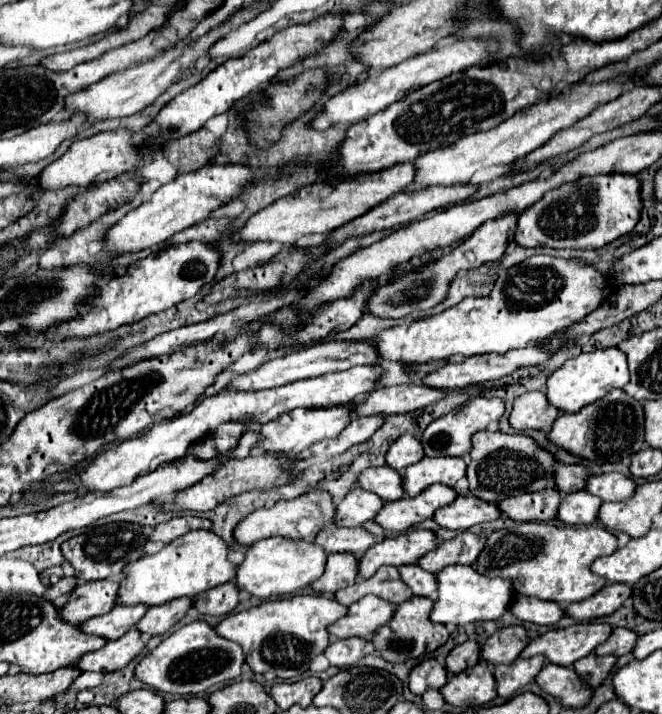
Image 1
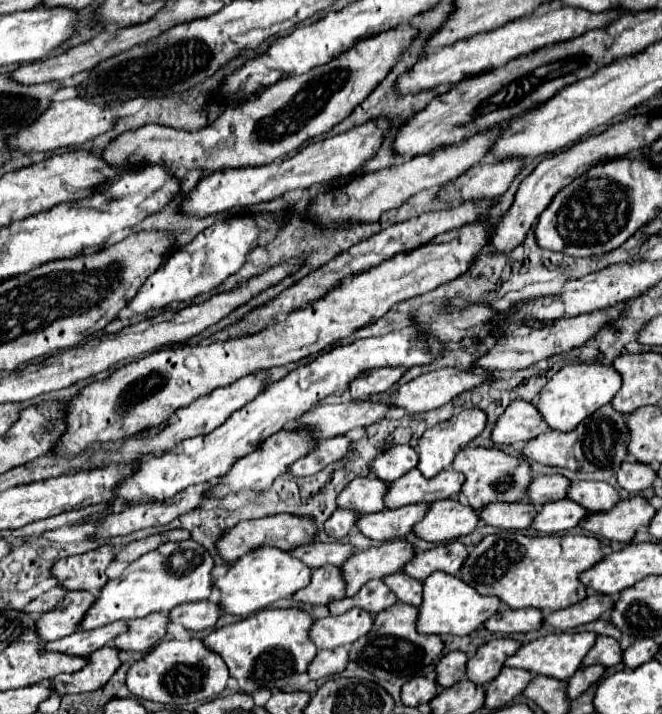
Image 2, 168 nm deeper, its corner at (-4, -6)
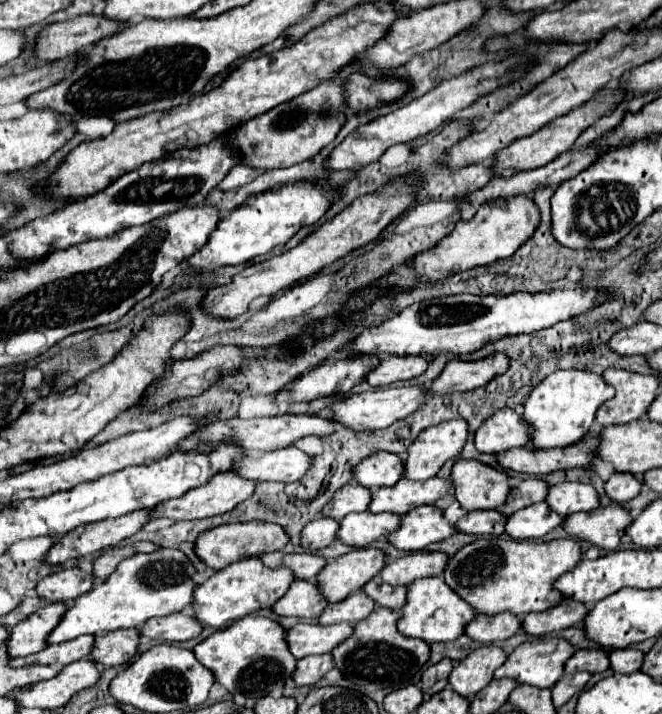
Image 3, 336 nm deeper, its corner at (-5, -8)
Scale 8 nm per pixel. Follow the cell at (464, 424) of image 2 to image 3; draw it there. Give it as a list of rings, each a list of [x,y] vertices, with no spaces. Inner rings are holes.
[[[463,419],[443,421],[425,429],[409,447],[403,475],[417,481],[435,477],[447,459],[459,455],[467,441],[467,433],[469,425]]]

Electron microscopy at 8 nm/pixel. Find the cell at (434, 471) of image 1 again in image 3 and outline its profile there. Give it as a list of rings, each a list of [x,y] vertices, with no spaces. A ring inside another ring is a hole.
[[[433,477],[427,481],[409,481],[409,479],[401,479],[397,485],[393,487],[381,487],[377,491],[373,491],[373,501],[369,505],[371,513],[399,513],[405,515],[409,513],[413,507],[419,505],[433,505],[437,499],[445,497],[449,491],[453,489],[453,481],[451,479],[441,479],[441,477]]]

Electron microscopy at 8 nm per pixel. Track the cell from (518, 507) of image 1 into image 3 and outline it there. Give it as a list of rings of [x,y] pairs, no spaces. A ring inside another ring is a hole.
[[[497,509],[469,511],[465,517],[461,517],[455,523],[455,527],[457,527],[457,531],[463,531],[463,533],[503,535],[505,533],[505,519],[507,519],[507,515],[501,515],[501,511],[497,511]]]

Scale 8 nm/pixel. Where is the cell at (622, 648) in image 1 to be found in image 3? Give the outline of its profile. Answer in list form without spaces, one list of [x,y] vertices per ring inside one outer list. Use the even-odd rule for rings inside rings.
[[[579,649],[567,663],[565,663],[565,673],[575,673],[575,671],[607,671],[609,669],[609,655],[605,649]]]

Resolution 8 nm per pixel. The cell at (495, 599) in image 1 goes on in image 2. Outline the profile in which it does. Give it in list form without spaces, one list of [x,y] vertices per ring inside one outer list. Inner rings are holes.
[[[440,571],[424,579],[422,589],[424,593],[422,593],[422,605],[418,607],[416,631],[424,635],[430,635],[430,633],[432,635],[470,635],[500,607],[500,601],[496,601],[496,597],[478,595],[470,585],[464,585],[464,581],[458,581],[458,577],[440,573]]]

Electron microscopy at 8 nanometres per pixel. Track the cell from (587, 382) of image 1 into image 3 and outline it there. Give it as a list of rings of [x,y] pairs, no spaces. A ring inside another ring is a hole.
[[[555,371],[547,379],[543,379],[525,401],[523,417],[527,423],[535,427],[531,445],[537,449],[545,447],[567,447],[579,441],[595,421],[597,407],[613,397],[613,387],[605,383],[601,375],[593,375],[591,371]]]

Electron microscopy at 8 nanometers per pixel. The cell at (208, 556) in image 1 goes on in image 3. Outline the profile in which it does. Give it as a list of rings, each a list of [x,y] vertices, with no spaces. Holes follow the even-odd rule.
[[[159,549],[155,553],[137,553],[137,555],[121,561],[117,571],[111,573],[103,585],[95,585],[89,593],[73,599],[73,605],[69,603],[69,609],[65,611],[61,623],[51,631],[49,643],[71,641],[71,639],[85,635],[85,633],[87,635],[99,635],[99,633],[109,633],[109,631],[117,631],[117,629],[141,627],[151,617],[163,617],[163,615],[183,611],[185,607],[189,607],[193,603],[193,589],[195,589],[193,579],[191,579],[193,573],[195,573],[195,567],[183,551]]]

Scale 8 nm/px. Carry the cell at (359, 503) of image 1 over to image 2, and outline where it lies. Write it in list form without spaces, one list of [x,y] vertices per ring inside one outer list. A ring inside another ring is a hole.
[[[336,509],[336,513],[332,513],[330,519],[324,523],[324,531],[334,539],[342,539],[354,527],[356,517],[358,515],[348,513],[348,509]]]

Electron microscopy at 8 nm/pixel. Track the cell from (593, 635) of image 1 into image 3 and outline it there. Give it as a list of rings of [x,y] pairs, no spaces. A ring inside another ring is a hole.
[[[539,637],[537,641],[529,641],[519,645],[509,657],[507,661],[495,671],[495,677],[511,677],[517,683],[527,683],[527,685],[535,685],[535,687],[547,687],[551,689],[557,679],[561,679],[563,671],[565,671],[565,661],[575,653],[575,647],[563,639],[563,637]]]

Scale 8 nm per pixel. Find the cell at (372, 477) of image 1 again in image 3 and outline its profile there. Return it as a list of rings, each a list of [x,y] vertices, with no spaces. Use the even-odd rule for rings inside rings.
[[[349,483],[335,493],[331,503],[323,507],[323,515],[341,521],[347,513],[367,511],[369,503],[371,503],[371,491],[367,487],[361,487],[359,483]]]

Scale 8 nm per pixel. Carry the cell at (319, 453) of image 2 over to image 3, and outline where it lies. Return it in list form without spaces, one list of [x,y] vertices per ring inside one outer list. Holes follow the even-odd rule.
[[[277,449],[271,453],[263,453],[257,457],[245,455],[245,459],[235,463],[235,471],[239,471],[243,477],[253,481],[281,481],[281,483],[293,483],[309,471],[309,463],[313,463],[313,455],[297,449]]]

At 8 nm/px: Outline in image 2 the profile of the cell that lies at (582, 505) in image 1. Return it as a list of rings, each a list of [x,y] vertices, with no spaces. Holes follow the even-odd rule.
[[[560,499],[538,507],[530,527],[544,535],[562,533],[566,529],[576,527],[584,519],[584,515],[588,515],[586,509],[580,509],[580,505],[570,505],[568,499]]]

